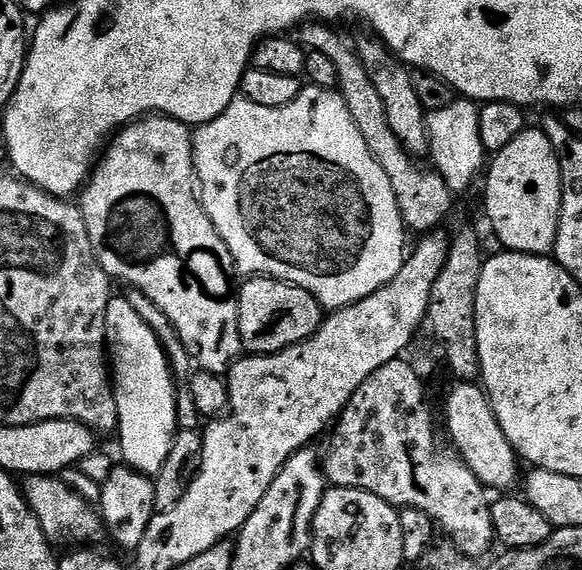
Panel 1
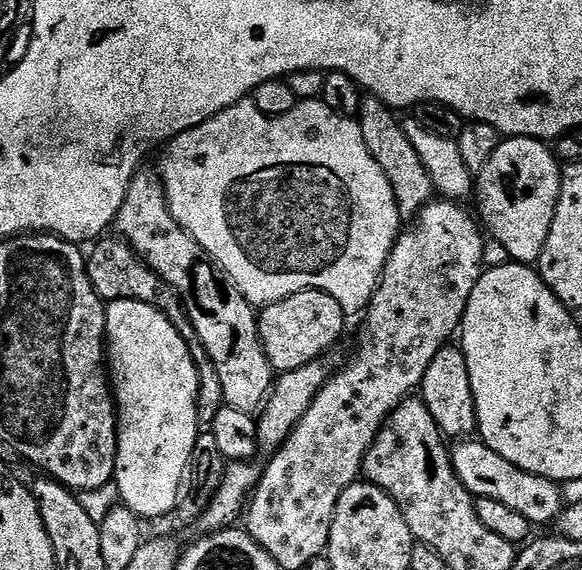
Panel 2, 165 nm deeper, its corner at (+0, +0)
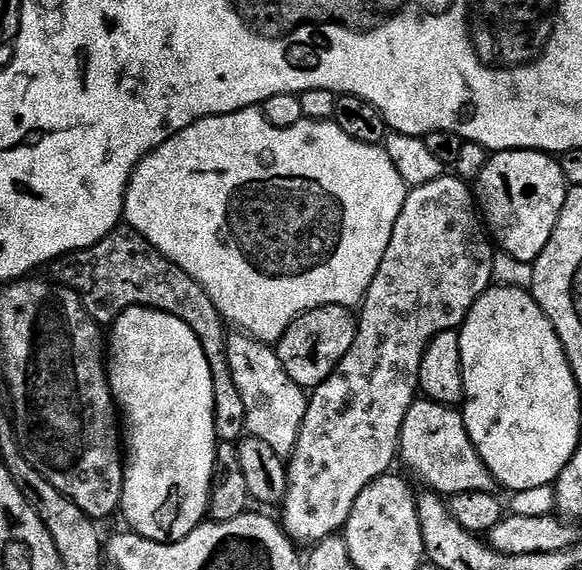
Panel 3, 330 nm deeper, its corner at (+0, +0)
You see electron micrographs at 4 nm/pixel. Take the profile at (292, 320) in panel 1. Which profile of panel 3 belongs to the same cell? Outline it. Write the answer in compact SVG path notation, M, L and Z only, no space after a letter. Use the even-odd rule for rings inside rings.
M327 304L303 312L274 346L286 374L290 374L290 378L294 378L294 382L298 382L298 386L305 390L317 388L326 382L338 362L346 358L350 346L354 346L356 322L353 309L344 308L341 304Z

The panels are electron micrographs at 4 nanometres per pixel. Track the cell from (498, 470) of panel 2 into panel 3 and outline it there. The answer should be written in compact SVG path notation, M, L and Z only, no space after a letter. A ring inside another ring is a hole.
M427 398L415 400L410 410L406 410L406 422L402 422L398 456L414 475L420 476L425 489L441 497L451 498L467 492L497 491L496 479L470 442L463 411L447 404L439 404Z

